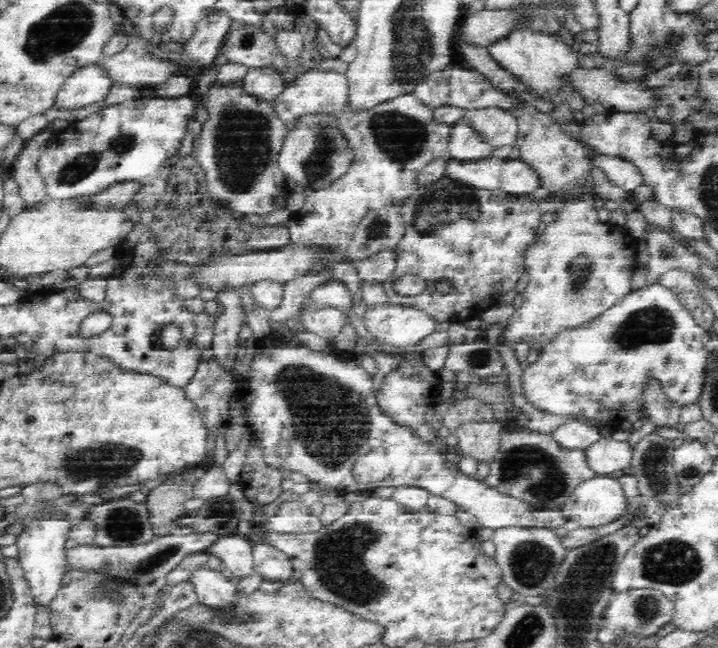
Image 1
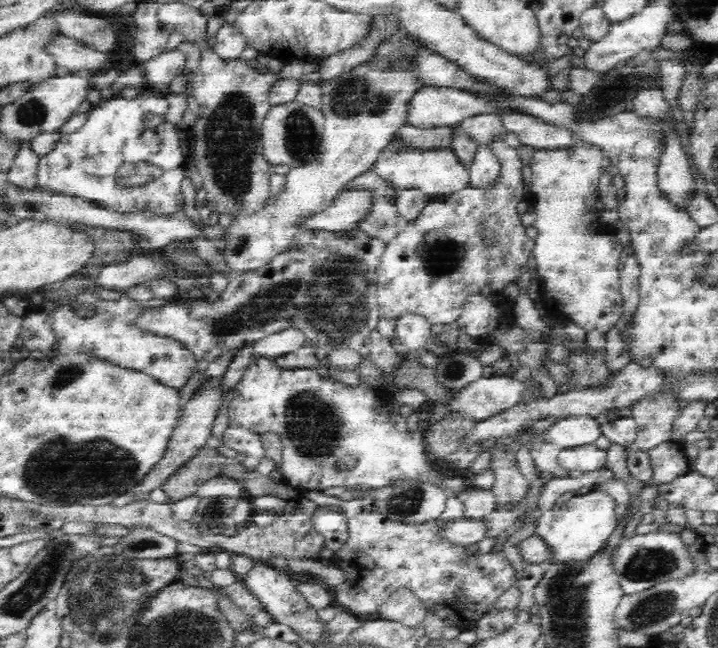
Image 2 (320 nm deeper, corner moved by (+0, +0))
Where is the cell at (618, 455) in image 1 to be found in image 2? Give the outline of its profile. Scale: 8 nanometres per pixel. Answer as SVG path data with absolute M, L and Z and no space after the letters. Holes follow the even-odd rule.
M594 443L564 450L557 457L557 465L564 471L591 472L605 466L606 463L607 452Z

